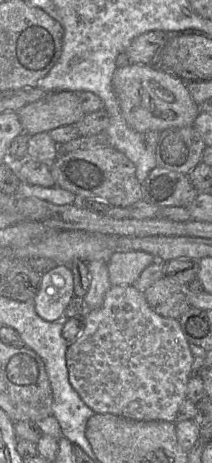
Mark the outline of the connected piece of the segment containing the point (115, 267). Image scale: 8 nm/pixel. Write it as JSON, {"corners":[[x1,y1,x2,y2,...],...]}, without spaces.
{"corners":[[144,251,115,252,107,262,112,286,133,285,156,258]]}

